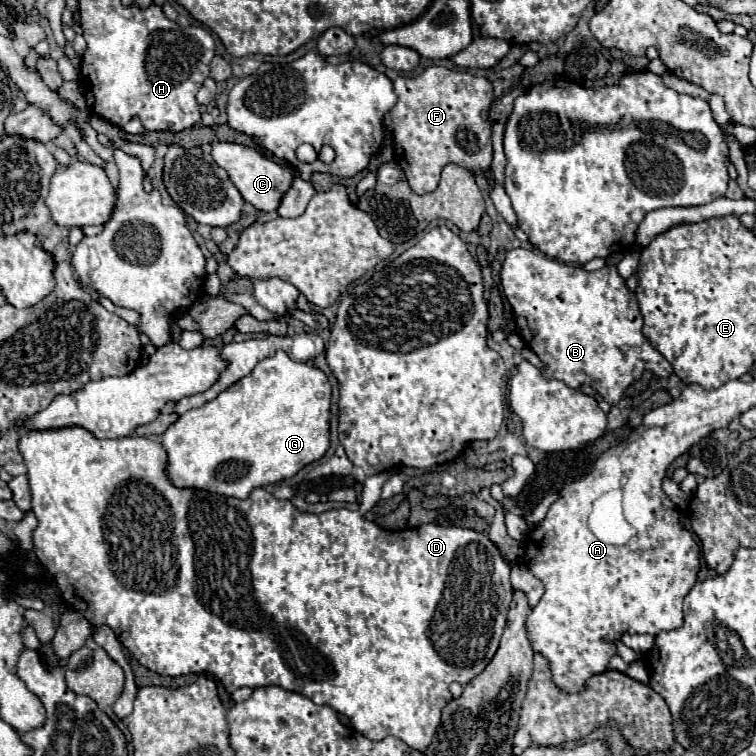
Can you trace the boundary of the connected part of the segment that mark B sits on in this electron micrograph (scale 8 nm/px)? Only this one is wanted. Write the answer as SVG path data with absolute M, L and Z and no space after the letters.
M519 247L507 251L501 269L501 285L515 311L517 333L543 361L541 373L547 379L563 381L575 391L579 391L581 385L589 385L599 395L603 395L609 405L617 405L625 389L639 381L645 369L651 369L657 375L671 373L669 361L657 349L653 349L653 345L641 333L643 315L639 311L637 297L625 287L625 281L613 265L605 265L599 271L583 271L575 265L561 263L557 259L549 259Z

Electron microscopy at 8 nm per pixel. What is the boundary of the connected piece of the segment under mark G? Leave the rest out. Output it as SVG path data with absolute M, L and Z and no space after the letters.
M277 351L217 399L181 415L179 421L161 435L161 445L169 455L167 473L177 487L205 489L227 497L247 499L253 489L289 479L305 465L321 459L331 445L329 421L331 385L327 375L311 363L293 361L285 351Z

